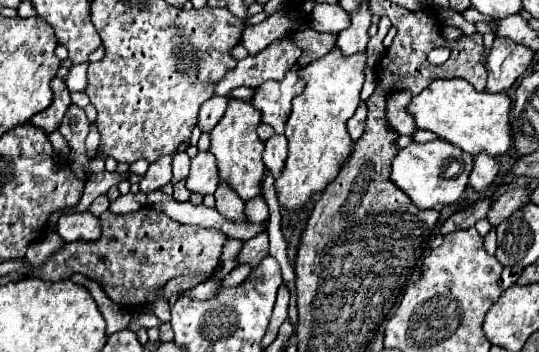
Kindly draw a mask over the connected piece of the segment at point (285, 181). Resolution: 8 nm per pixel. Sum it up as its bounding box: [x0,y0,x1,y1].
[274,46,366,210]

